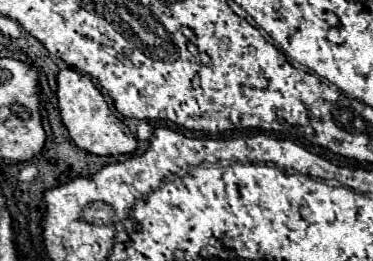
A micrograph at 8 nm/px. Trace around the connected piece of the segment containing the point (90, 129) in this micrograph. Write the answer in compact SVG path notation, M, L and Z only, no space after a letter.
M73 68L61 70L57 74L57 100L61 120L81 150L87 150L97 156L133 154L137 150L137 138L131 134L127 124L109 108L103 92L93 84L89 76Z

